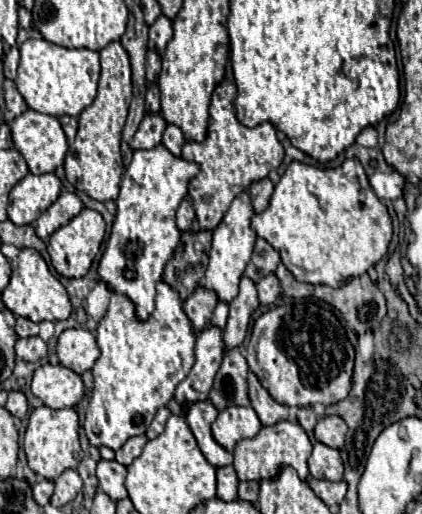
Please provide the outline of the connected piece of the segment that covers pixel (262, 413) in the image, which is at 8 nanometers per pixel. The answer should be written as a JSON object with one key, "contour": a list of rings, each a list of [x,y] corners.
{"contour":[[[253,372],[247,374],[247,384],[249,384],[247,394],[249,394],[251,406],[257,412],[261,424],[271,426],[271,424],[275,424],[279,420],[295,420],[295,416],[289,414],[287,406],[283,406],[283,404],[279,404],[279,402],[275,402],[271,398],[271,394],[263,388],[263,384],[259,382],[259,378],[255,378]]]}

